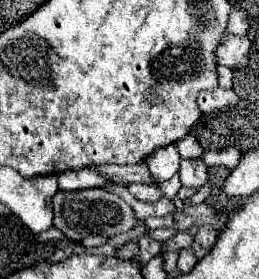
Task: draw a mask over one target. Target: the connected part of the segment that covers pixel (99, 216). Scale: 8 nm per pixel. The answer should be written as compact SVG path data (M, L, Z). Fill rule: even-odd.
M58 189L58 193L52 199L52 207L54 207L54 227L60 229L72 241L82 241L84 237L98 233L112 237L136 225L134 211L116 193L106 189L82 189L82 191Z

